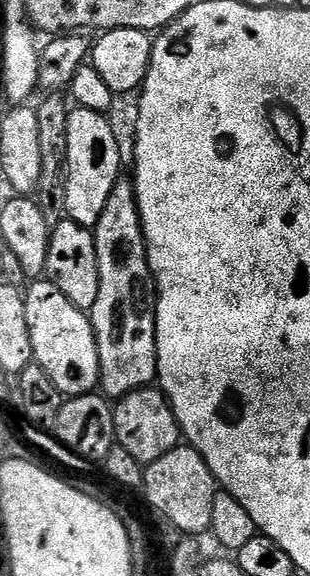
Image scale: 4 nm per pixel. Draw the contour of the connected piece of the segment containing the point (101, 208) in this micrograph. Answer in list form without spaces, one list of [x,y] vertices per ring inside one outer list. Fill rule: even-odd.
[[[75,108],[67,115],[69,120],[69,152],[67,153],[67,183],[65,184],[66,217],[70,221],[93,228],[105,212],[105,200],[113,192],[113,184],[121,177],[123,154],[119,151],[119,138],[111,127],[106,113],[98,110]]]

